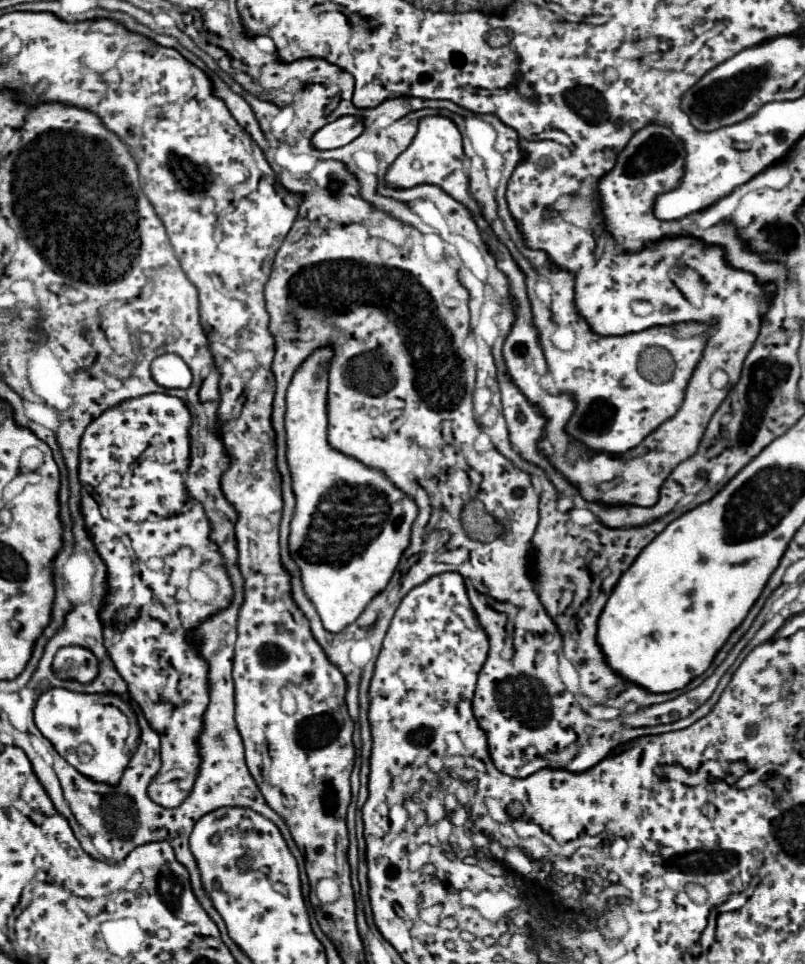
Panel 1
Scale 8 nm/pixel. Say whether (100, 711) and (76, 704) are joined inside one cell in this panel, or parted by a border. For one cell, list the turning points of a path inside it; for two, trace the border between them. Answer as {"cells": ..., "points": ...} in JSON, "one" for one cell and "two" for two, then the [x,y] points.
{"cells":"one","points":[[88,712]]}

